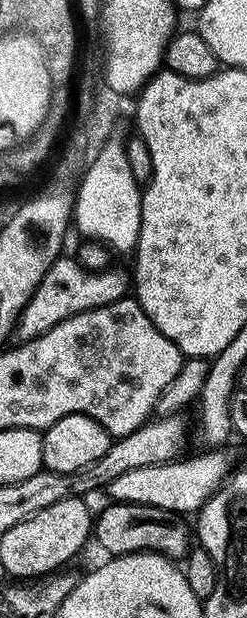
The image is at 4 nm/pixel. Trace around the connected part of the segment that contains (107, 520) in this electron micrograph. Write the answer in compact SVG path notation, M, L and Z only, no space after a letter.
M112 502L101 514L94 518L94 538L100 541L105 555L142 554L155 552L167 554L173 560L180 560L190 549L190 526L183 517L173 514L171 510L153 506L134 506L130 502Z

